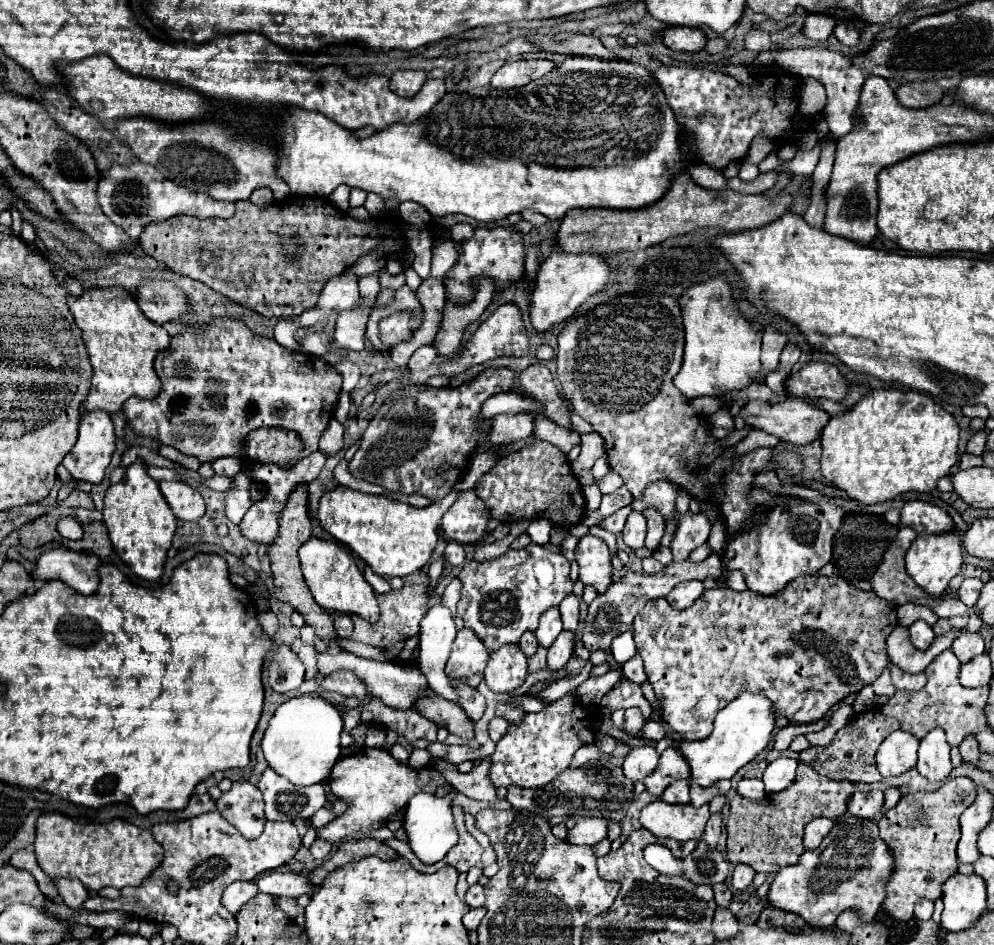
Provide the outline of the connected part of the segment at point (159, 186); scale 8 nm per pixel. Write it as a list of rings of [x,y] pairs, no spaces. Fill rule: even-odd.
[[[134,158],[132,164],[128,166],[112,164],[112,168],[100,172],[96,194],[102,212],[128,234],[130,244],[138,244],[144,226],[172,218],[174,214],[192,214],[198,218],[210,218],[210,216],[228,218],[234,214],[234,204],[218,202],[214,198],[208,198],[208,194],[196,194],[172,182],[170,178],[164,178],[154,166],[148,166],[138,158]]]

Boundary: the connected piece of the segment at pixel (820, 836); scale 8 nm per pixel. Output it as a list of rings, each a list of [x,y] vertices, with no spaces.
[[[814,818],[812,822],[806,824],[806,832],[804,832],[804,846],[806,850],[814,850],[816,846],[820,846],[820,842],[830,834],[832,826],[836,822],[830,818]]]

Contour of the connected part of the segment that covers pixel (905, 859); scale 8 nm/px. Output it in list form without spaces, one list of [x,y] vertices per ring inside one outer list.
[[[948,778],[934,792],[918,792],[900,798],[898,806],[888,810],[878,820],[880,838],[888,844],[894,856],[894,872],[888,880],[886,898],[882,902],[882,908],[888,916],[900,922],[908,922],[918,900],[936,900],[940,896],[940,886],[958,864],[958,818],[976,800],[976,792],[978,788],[970,778]]]

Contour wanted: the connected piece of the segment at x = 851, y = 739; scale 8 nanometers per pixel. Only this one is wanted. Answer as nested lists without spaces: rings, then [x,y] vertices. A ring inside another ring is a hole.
[[[878,708],[858,714],[858,718],[854,718],[852,722],[848,722],[834,738],[832,746],[826,748],[808,748],[804,752],[800,752],[800,758],[804,764],[812,766],[818,774],[834,778],[834,780],[848,780],[848,782],[880,782],[882,774],[876,770],[876,762],[874,762],[874,754],[878,750],[878,746],[882,744],[882,740],[892,734],[892,730],[898,730],[900,724],[896,722],[896,718],[888,718],[884,716]]]

